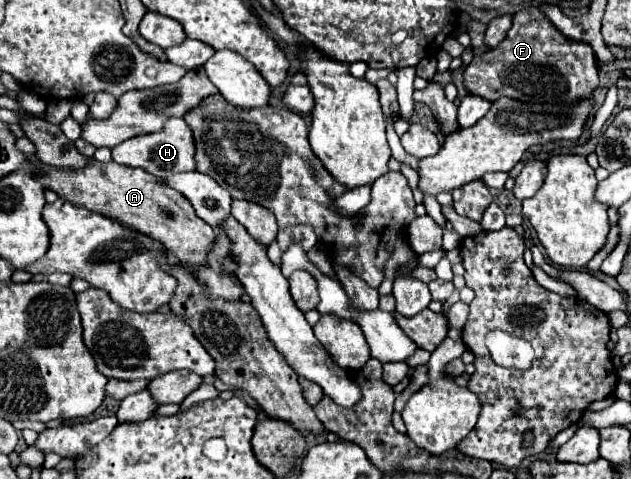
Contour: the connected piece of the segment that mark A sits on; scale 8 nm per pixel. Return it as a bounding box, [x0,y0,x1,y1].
[34,158,216,262]

